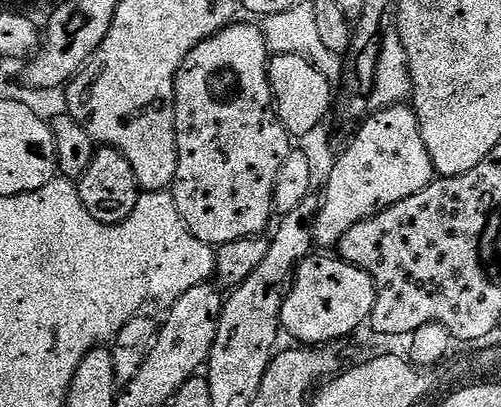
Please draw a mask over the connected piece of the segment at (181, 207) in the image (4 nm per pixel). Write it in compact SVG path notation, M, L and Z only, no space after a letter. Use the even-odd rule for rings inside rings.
M233 23L198 43L176 72L172 94L176 104L178 171L170 192L188 230L213 247L234 243L234 239L261 236L274 217L274 183L290 151L290 138L276 117L268 82L269 60L261 26Z

